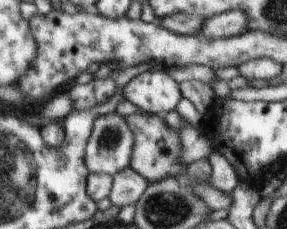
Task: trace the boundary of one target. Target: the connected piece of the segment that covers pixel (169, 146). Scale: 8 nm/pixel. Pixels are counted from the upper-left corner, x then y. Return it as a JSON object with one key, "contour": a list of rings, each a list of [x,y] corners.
{"contour":[[[134,113],[124,117],[135,134],[135,143],[130,167],[139,172],[147,181],[159,181],[166,177],[185,174],[187,167],[181,155],[181,136],[172,130],[163,116],[148,113]]]}

